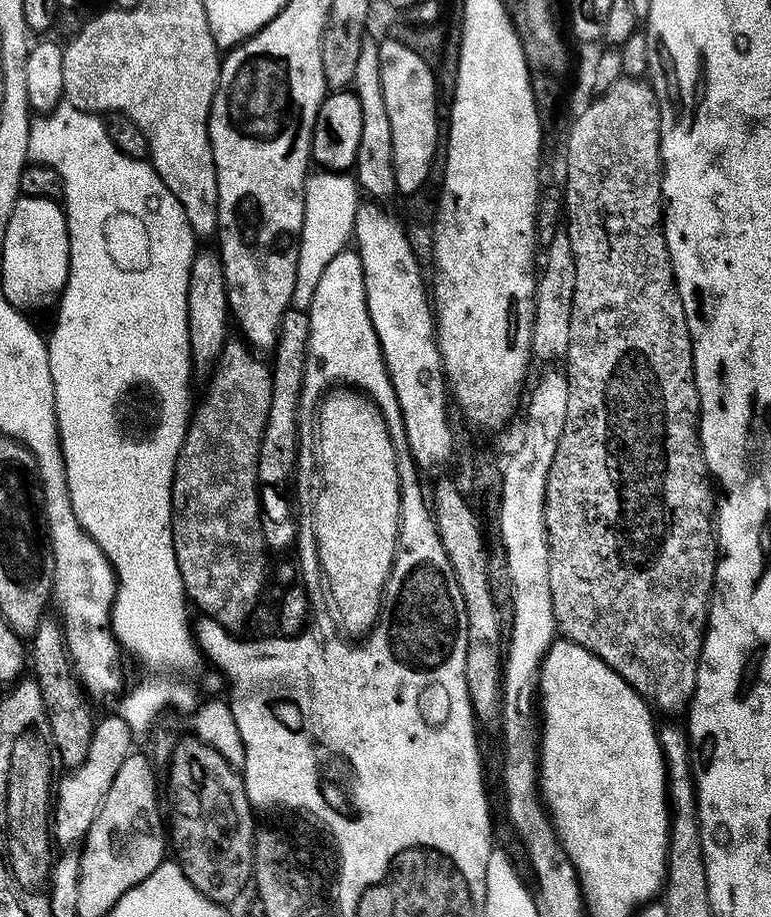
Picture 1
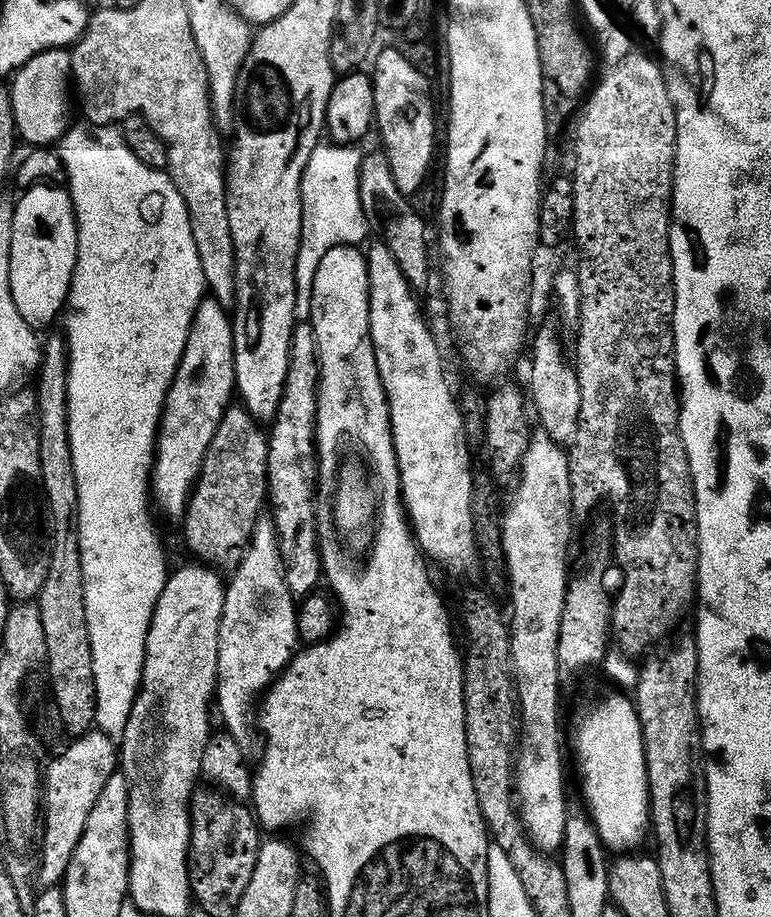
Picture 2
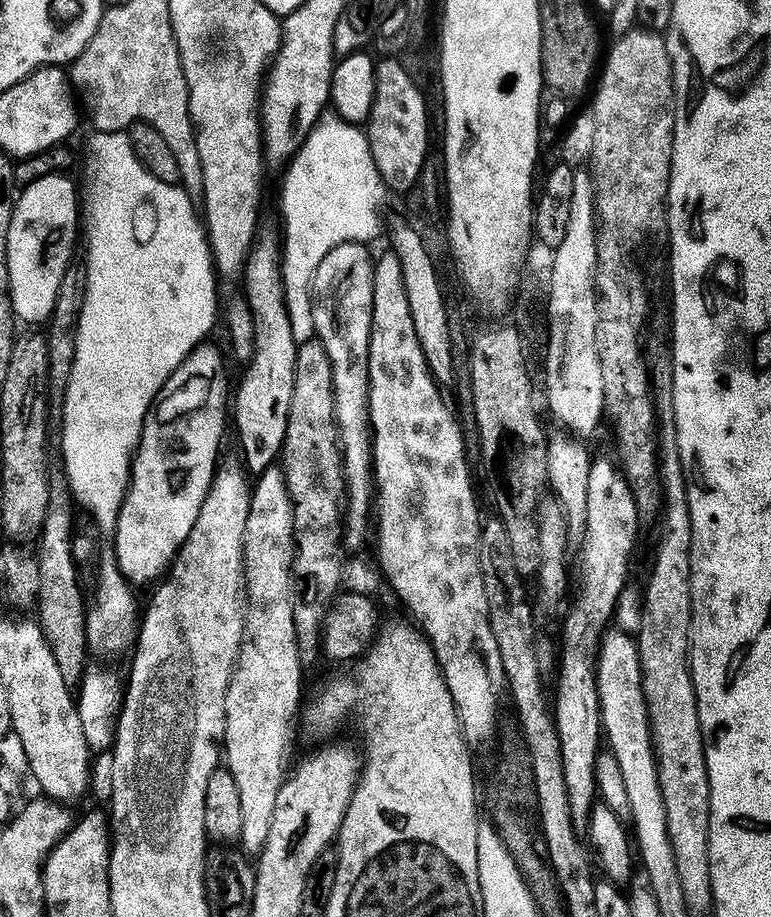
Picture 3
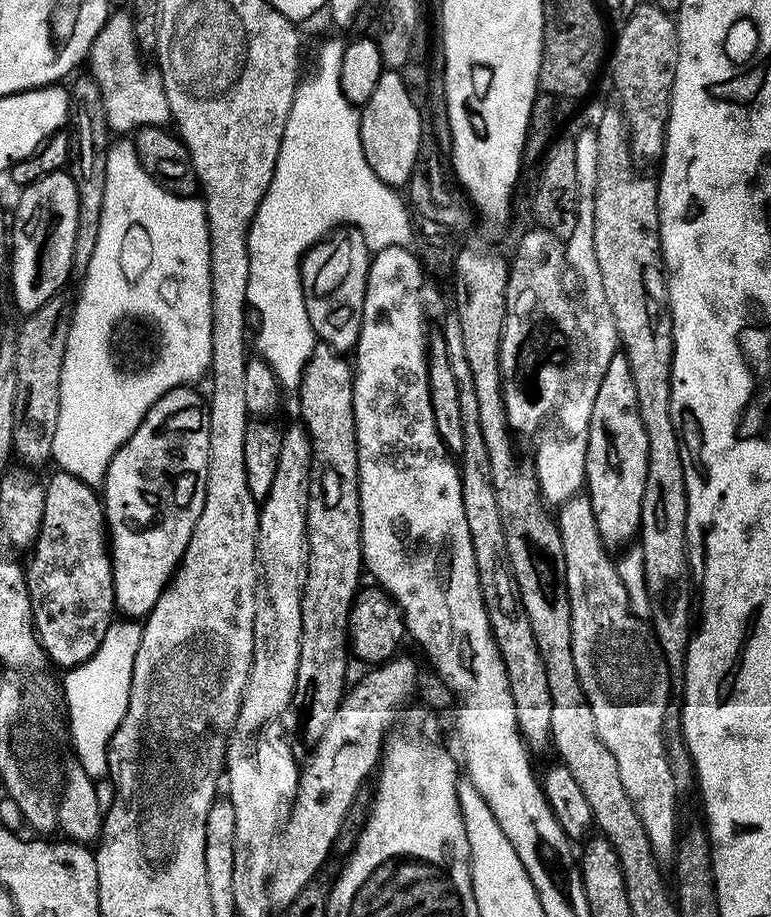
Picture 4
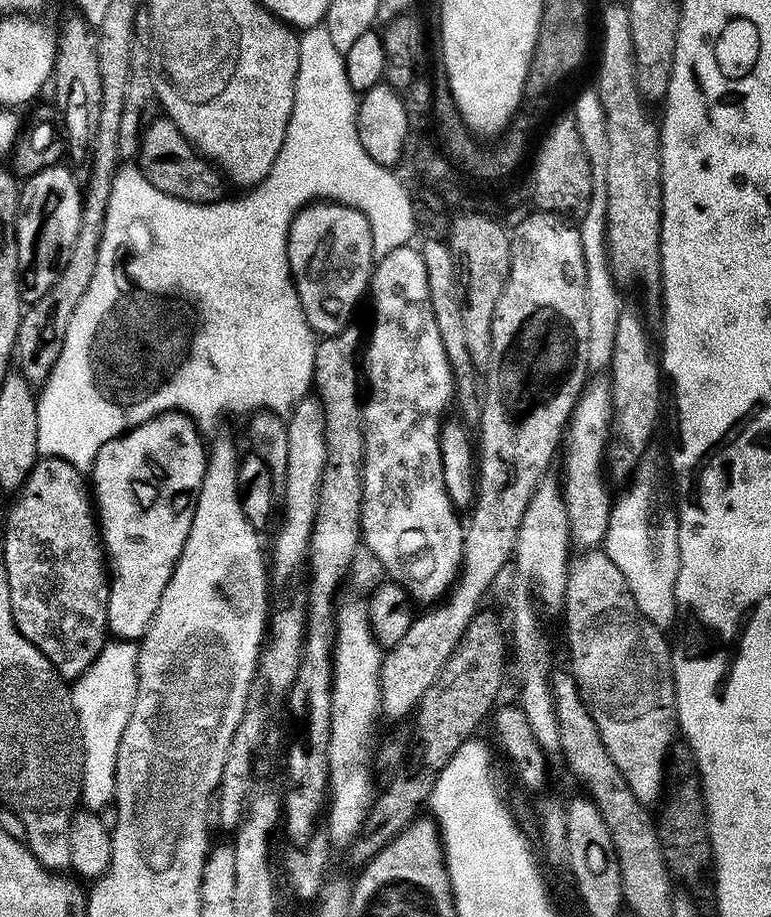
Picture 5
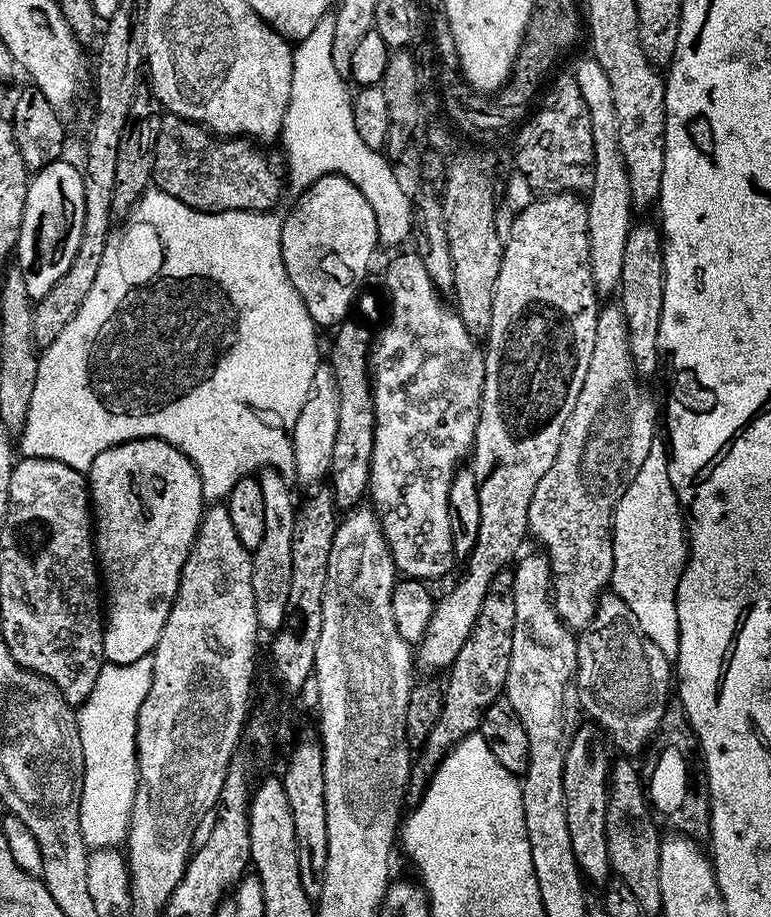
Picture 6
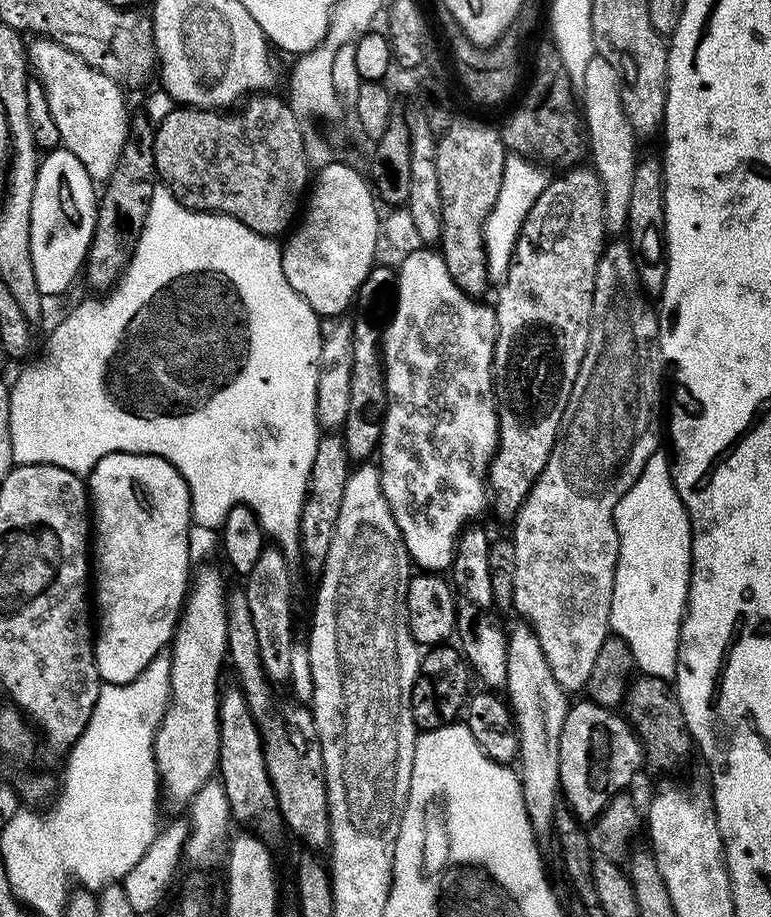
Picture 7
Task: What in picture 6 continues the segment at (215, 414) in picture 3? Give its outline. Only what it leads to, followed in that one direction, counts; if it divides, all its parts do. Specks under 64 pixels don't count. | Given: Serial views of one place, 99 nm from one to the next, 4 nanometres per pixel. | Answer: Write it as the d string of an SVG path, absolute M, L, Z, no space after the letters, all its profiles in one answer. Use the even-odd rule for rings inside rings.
M155 438L127 440L125 444L102 450L94 458L86 479L90 485L90 504L98 517L94 524L94 547L106 585L104 659L110 664L129 664L151 654L162 634L162 626L178 594L182 566L200 529L200 517L206 511L204 487L190 457L170 442Z

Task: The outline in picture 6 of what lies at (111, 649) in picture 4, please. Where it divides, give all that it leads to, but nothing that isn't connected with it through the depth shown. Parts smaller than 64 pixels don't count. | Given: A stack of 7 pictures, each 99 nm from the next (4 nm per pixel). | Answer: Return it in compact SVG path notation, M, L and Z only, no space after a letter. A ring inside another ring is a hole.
M151 655L129 664L105 663L94 688L79 705L80 737L84 755L84 785L80 795L80 825L89 849L119 845L128 835L136 793L136 723L138 710L150 694Z

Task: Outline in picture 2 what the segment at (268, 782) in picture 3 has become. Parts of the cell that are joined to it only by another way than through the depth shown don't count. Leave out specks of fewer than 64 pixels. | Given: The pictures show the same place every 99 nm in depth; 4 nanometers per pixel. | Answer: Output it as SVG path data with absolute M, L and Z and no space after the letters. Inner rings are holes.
M261 518L256 521L248 548L244 551L244 557L236 565L231 576L232 581L230 579L227 581L224 590L222 618L218 626L218 666L216 667L214 708L215 711L216 708L220 711L220 716L224 719L225 724L223 727L228 735L235 738L241 746L248 746L252 740L252 728L254 732L252 707L255 704L257 707L258 697L284 671L298 648L298 637L296 635L296 609L298 604L292 591L286 586L276 528L271 519Z

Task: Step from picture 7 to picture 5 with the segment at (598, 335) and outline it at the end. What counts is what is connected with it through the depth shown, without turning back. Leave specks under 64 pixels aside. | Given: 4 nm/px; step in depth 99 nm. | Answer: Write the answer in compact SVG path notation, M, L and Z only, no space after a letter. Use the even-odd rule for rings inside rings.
M607 379L594 380L580 393L580 400L568 419L566 435L562 440L562 495L568 515L570 540L573 545L581 544L579 547L584 550L603 545L614 503L613 493L608 493L609 481L606 479L606 453L612 426L612 390Z

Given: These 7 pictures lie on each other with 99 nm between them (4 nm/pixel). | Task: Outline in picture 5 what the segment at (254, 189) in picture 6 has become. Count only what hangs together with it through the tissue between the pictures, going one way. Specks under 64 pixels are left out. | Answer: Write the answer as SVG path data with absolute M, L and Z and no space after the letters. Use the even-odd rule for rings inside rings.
M163 114L157 115L156 120L150 122L142 138L138 167L146 182L167 196L191 204L214 204L225 199L226 180L220 169L201 156L196 147L184 137L182 130L178 130L178 126L174 126L174 122Z

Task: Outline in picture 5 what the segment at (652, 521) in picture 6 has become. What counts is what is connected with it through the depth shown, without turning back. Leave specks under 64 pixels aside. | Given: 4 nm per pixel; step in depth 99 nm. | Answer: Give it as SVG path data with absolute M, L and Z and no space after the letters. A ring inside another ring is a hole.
M647 462L641 463L634 473L634 479L627 485L629 488L621 496L615 497L602 550L608 555L610 562L614 562L618 570L622 570L622 578L626 578L630 594L634 594L638 610L642 610L642 614L646 614L646 618L650 618L650 622L657 624L661 630L668 630L668 627L678 620L676 606L678 560L674 555L673 545L659 544L656 541L656 532L652 529L652 511L656 508L656 484L652 479L655 476L655 470Z

